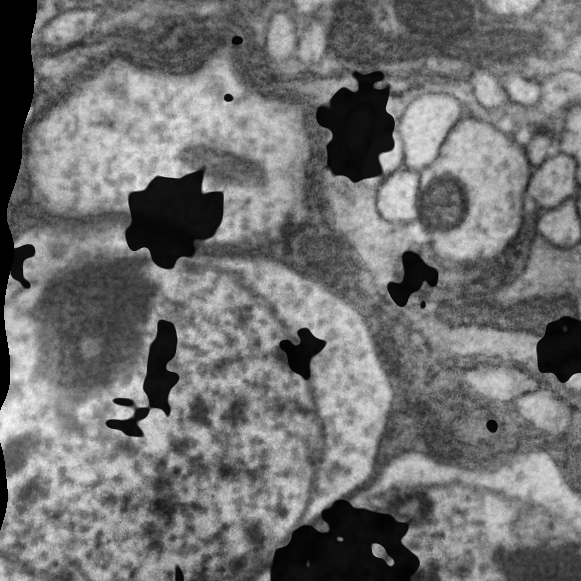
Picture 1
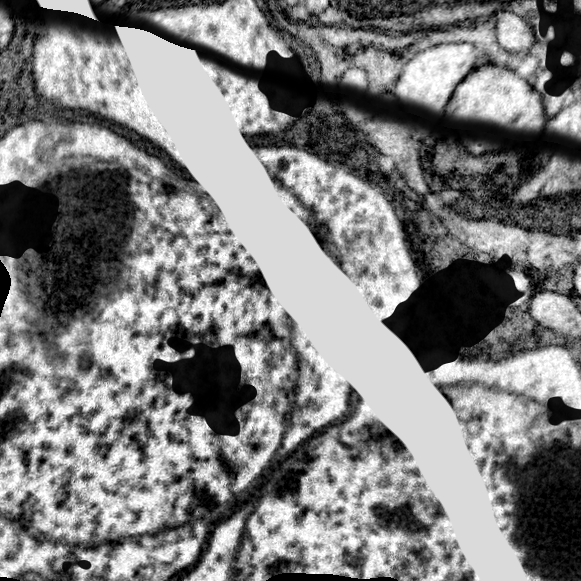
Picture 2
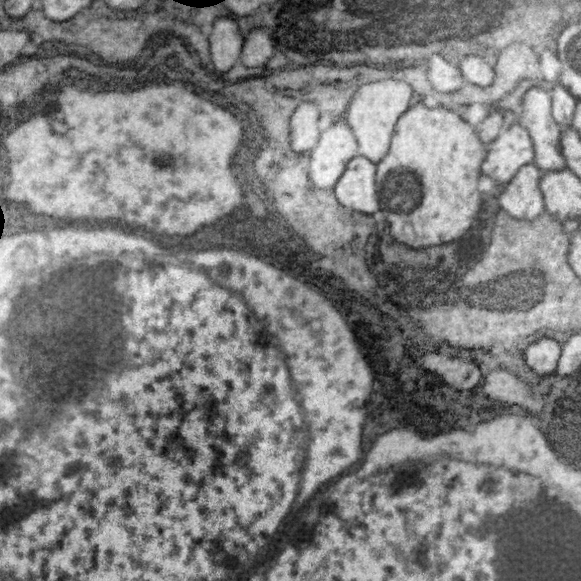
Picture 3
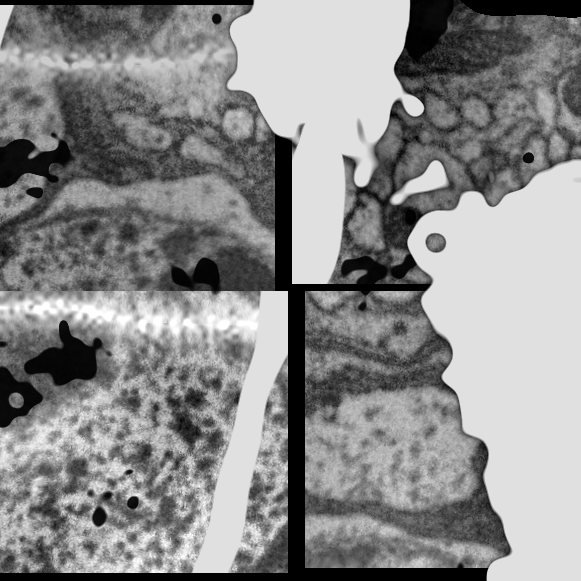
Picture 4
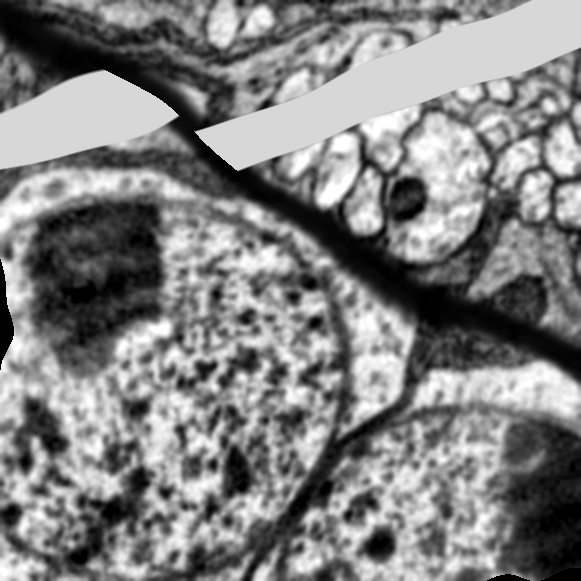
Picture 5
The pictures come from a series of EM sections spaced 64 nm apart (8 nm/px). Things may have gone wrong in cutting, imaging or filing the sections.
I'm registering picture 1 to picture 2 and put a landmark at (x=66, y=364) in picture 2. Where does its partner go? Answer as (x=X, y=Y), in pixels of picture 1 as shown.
(x=83, y=435)

